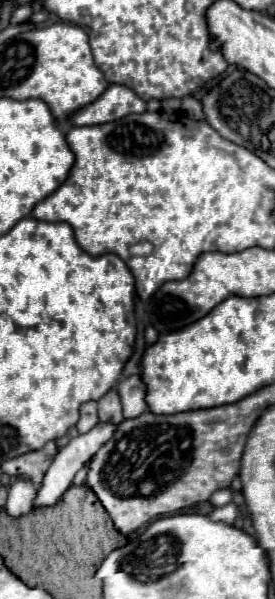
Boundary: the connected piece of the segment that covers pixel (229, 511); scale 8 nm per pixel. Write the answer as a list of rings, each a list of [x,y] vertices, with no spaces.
[[[231,502],[227,506],[221,506],[221,508],[215,508],[211,514],[209,514],[211,520],[219,520],[219,522],[225,522],[229,526],[235,524],[235,518],[237,518],[237,506]]]

